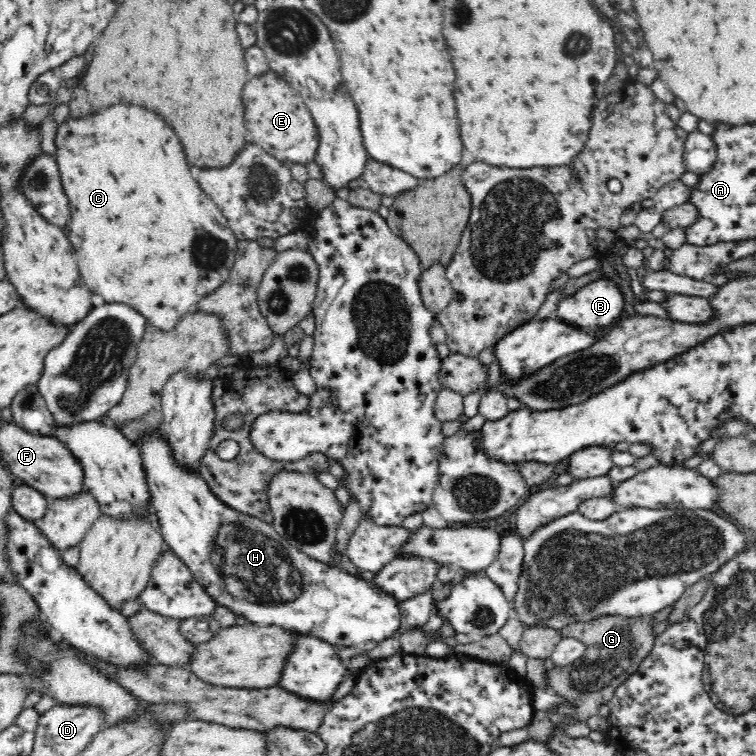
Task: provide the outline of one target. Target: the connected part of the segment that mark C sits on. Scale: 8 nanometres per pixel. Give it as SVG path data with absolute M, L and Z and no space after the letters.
M116 104L116 106L110 106L92 116L86 116L86 118L69 117L58 124L54 144L56 146L55 161L58 165L62 188L70 200L70 212L72 212L70 222L67 224L70 228L68 238L70 238L70 244L74 246L73 254L78 262L81 281L88 289L104 296L106 302L124 302L124 304L132 306L155 328L170 331L185 314L193 311L207 295L228 280L236 259L238 240L235 233L232 232L223 212L216 208L216 204L202 192L198 182L192 178L190 166L186 164L184 150L180 146L178 136L156 112L150 112L136 104Z

